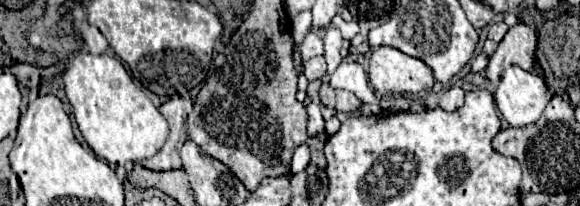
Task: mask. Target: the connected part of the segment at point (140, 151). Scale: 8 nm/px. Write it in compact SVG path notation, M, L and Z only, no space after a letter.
M78 53L64 73L64 85L82 137L96 157L104 159L116 171L119 180L126 179L126 163L148 159L164 145L168 137L168 121L114 55Z

